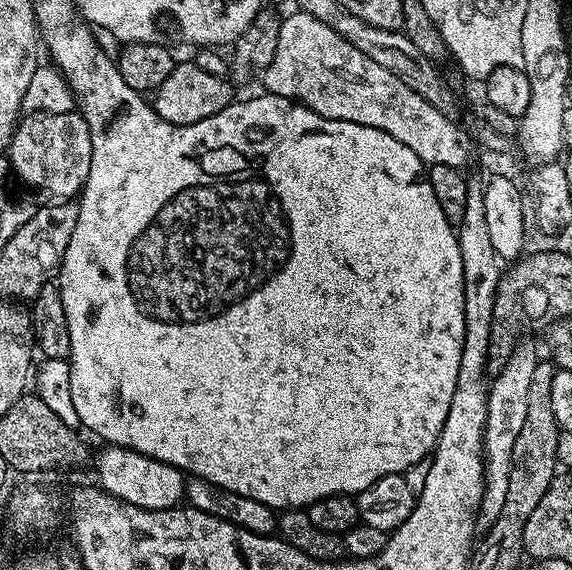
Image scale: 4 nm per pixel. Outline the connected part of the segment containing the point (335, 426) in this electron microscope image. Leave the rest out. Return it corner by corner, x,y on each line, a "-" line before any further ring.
113,71
106,75
102,83
93,89
93,96
89,97
87,107
83,110
84,119
93,136
91,171
85,180
85,188
79,194
81,206
77,209
77,222
71,225
69,242
59,266
59,288
66,315
66,329
69,332
69,401
73,404
78,419
95,436
102,437
110,446
131,449
152,461
167,463
190,478
198,477
209,485
218,485
218,490
255,499
268,509
297,511
315,504
327,495
360,495
364,489
371,487
371,483
392,473
404,474
413,465
424,462
436,450
443,427
450,420
449,412
453,409
457,380
461,377
461,341
465,337
463,259
459,255
454,222
443,215
443,207
439,207
435,191
431,191
428,180
423,176
423,163
419,155
411,151
411,147
399,143
399,139
382,129
367,127
363,123
327,119
287,97
277,97
268,91
262,94
262,97
253,97
250,101
234,100
232,105
207,119
199,119
190,125
176,125
159,116
156,108
150,102
148,105
145,102
148,100
142,94
127,87
120,72

